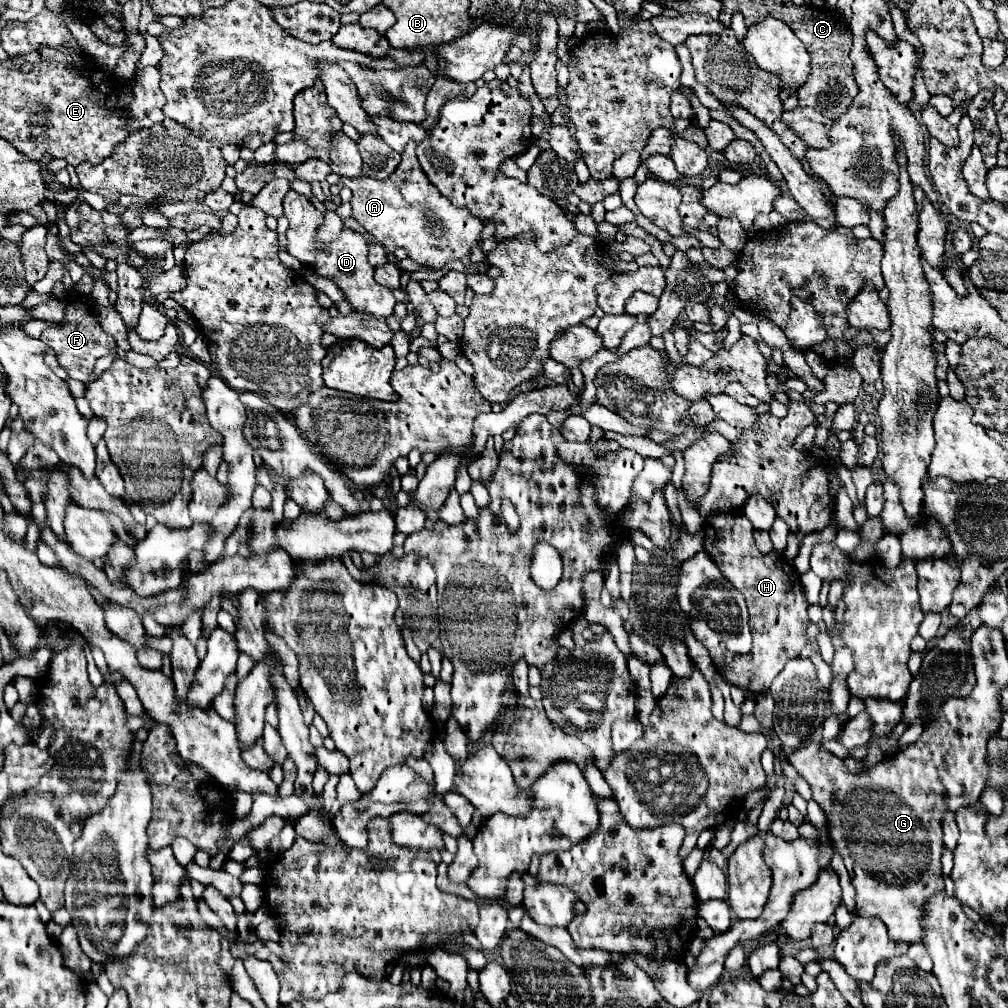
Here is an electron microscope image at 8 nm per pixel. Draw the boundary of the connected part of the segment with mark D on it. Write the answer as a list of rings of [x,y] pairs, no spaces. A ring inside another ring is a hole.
[[[289,190],[285,200],[283,200],[283,208],[285,208],[285,216],[289,218],[289,230],[287,230],[287,252],[297,258],[301,264],[311,266],[319,276],[333,280],[345,294],[345,300],[353,306],[355,312],[363,312],[375,318],[389,318],[393,314],[393,308],[397,304],[395,296],[391,290],[381,288],[373,274],[375,274],[375,266],[369,264],[367,260],[367,252],[369,252],[369,242],[357,234],[355,230],[343,228],[338,240],[333,240],[325,246],[317,244],[317,230],[323,224],[323,214],[301,194]]]

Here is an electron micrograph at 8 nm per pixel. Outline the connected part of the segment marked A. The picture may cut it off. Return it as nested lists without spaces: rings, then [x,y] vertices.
[[[409,142],[405,146],[405,150],[401,152],[403,160],[397,166],[397,170],[387,178],[387,180],[371,180],[367,176],[357,176],[357,178],[347,178],[341,176],[339,182],[347,188],[351,188],[353,198],[351,198],[351,208],[353,208],[353,218],[371,234],[371,238],[385,246],[389,252],[403,248],[407,252],[407,256],[411,260],[415,260],[417,264],[425,266],[425,268],[433,268],[439,270],[445,266],[445,262],[449,260],[459,260],[461,256],[469,256],[471,250],[477,246],[477,236],[483,230],[481,220],[469,216],[469,212],[465,212],[463,208],[453,206],[445,196],[441,196],[441,192],[429,182],[429,178],[425,176],[425,172],[421,172],[421,166],[417,162],[415,156],[415,142]]]

